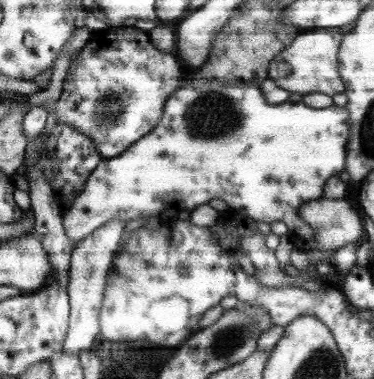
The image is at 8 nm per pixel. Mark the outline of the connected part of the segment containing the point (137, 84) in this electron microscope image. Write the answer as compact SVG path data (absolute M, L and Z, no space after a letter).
M110 26L106 30L96 32L95 37L82 48L80 54L81 57L75 62L75 66L70 66L65 78L56 106L56 124L72 125L88 135L95 141L95 147L104 159L120 156L159 123L167 100L181 87L182 72L178 60L172 54L156 50L150 42L148 32L142 32L134 26Z

